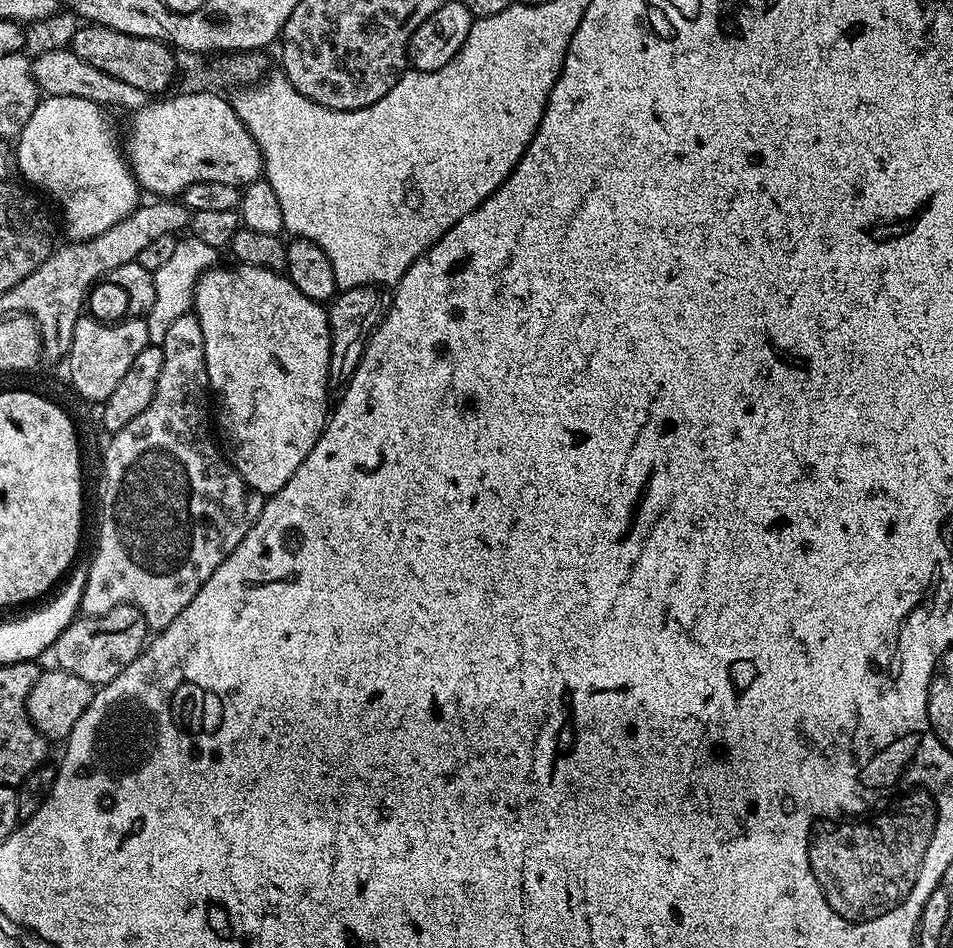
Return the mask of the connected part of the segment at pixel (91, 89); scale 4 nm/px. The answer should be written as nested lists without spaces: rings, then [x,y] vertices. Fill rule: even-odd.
[[[60,47],[50,50],[32,60],[32,77],[36,86],[45,97],[54,95],[73,95],[76,98],[86,98],[90,102],[101,104],[105,109],[126,108],[127,113],[137,112],[139,108],[149,103],[149,93],[138,90],[138,86],[130,86],[126,82],[118,82],[118,78],[110,78],[90,62],[82,62],[78,54],[74,54],[71,47]]]

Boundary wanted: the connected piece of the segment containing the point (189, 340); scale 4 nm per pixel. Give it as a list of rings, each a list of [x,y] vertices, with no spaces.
[[[187,314],[177,318],[173,325],[166,330],[166,338],[164,338],[161,348],[163,350],[162,378],[158,378],[158,390],[154,394],[150,406],[146,406],[146,410],[142,410],[142,414],[138,414],[138,418],[134,418],[134,422],[126,422],[126,426],[122,426],[122,430],[115,432],[109,439],[112,441],[109,442],[108,449],[104,452],[104,489],[100,492],[100,541],[96,544],[96,557],[88,564],[89,581],[86,582],[79,609],[84,616],[101,616],[106,614],[106,610],[114,610],[114,606],[119,604],[133,604],[138,610],[142,610],[142,618],[146,618],[148,627],[153,633],[170,626],[170,622],[174,622],[174,618],[178,618],[178,614],[182,614],[182,610],[186,610],[186,606],[190,606],[190,598],[194,598],[194,594],[198,594],[198,590],[202,590],[206,578],[210,578],[210,574],[214,574],[214,570],[218,570],[218,566],[222,566],[222,562],[226,562],[226,558],[238,546],[238,542],[242,542],[242,538],[246,538],[250,526],[254,526],[254,522],[260,517],[265,501],[265,497],[261,496],[259,492],[250,491],[248,485],[244,483],[242,477],[236,473],[235,468],[226,459],[225,453],[221,449],[221,453],[216,449],[212,414],[211,411],[208,412],[210,389],[206,374],[205,342],[202,341],[202,326],[198,326],[196,315]]]

